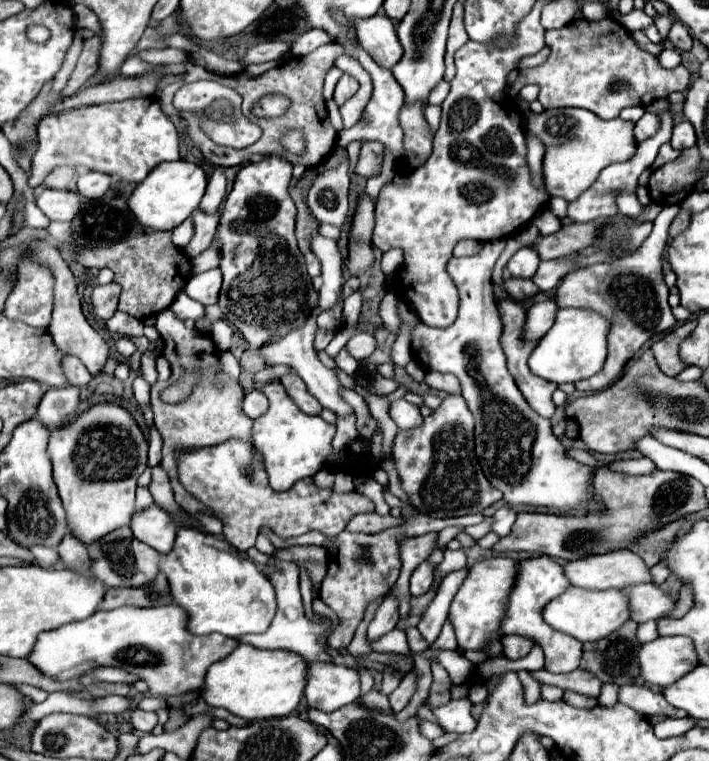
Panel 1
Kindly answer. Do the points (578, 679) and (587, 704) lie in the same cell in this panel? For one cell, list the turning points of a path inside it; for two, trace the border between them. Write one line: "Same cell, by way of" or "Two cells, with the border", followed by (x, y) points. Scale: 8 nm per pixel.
Two cells, with the border (564, 691), (576, 692), (577, 694), (584, 694), (585, 696), (590, 696), (591, 698), (597, 698)

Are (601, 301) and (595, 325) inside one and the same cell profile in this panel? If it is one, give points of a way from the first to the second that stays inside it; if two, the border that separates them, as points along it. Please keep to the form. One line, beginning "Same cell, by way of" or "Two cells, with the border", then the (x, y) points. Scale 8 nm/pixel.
Two cells, with the border (559, 308), (578, 308), (596, 312), (605, 318), (610, 326), (606, 337), (608, 352), (603, 367), (594, 376), (574, 383)

